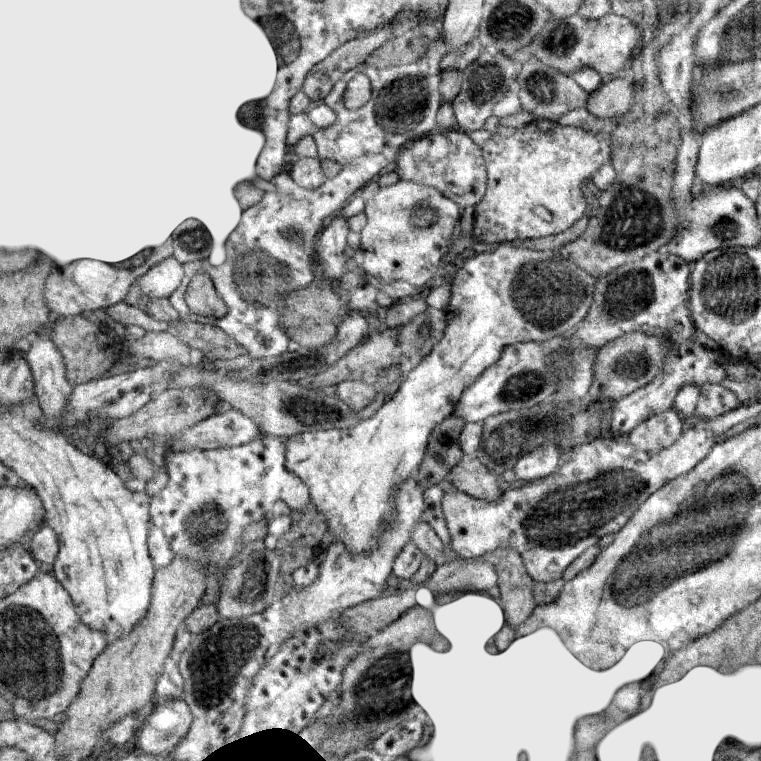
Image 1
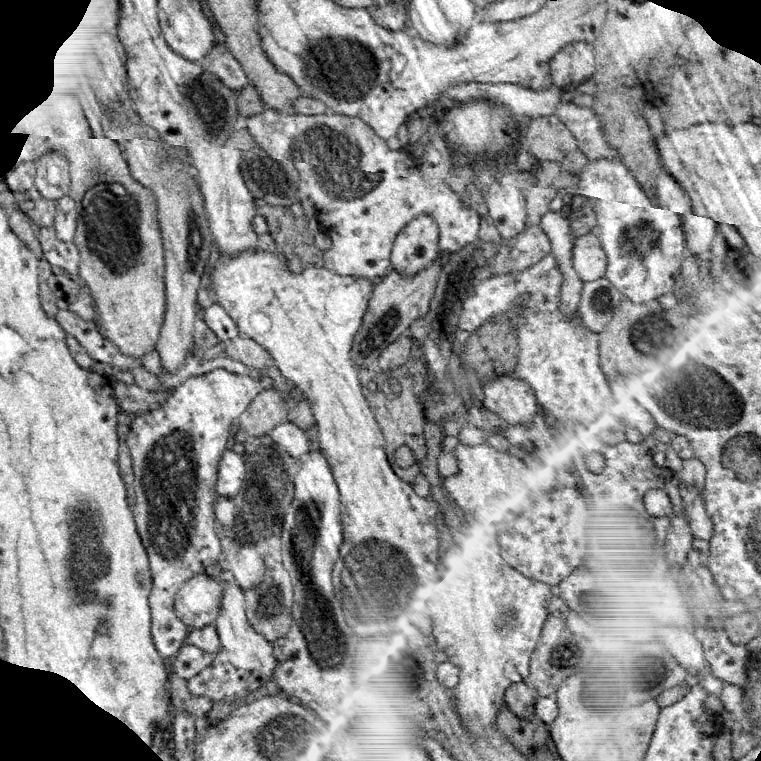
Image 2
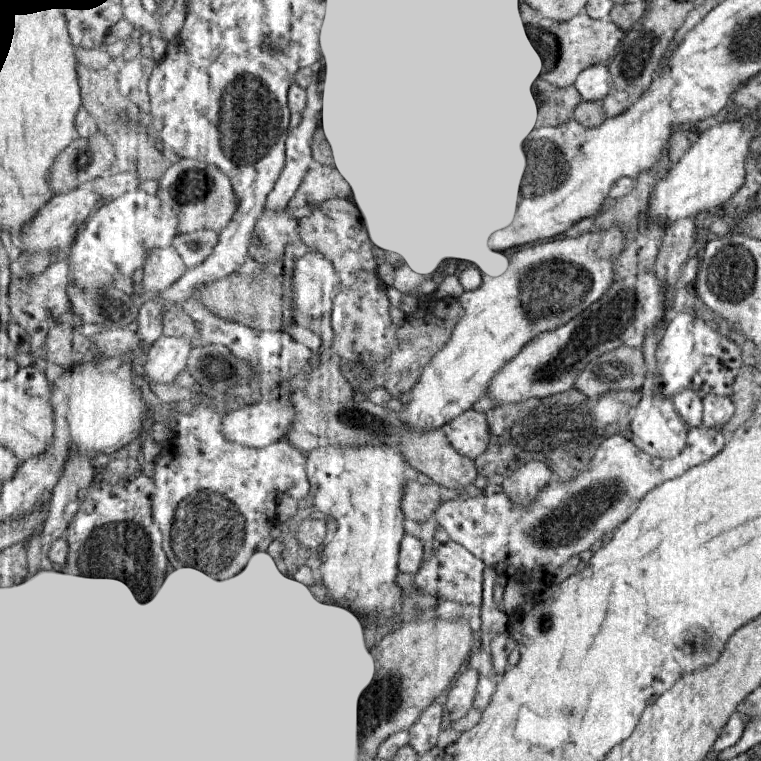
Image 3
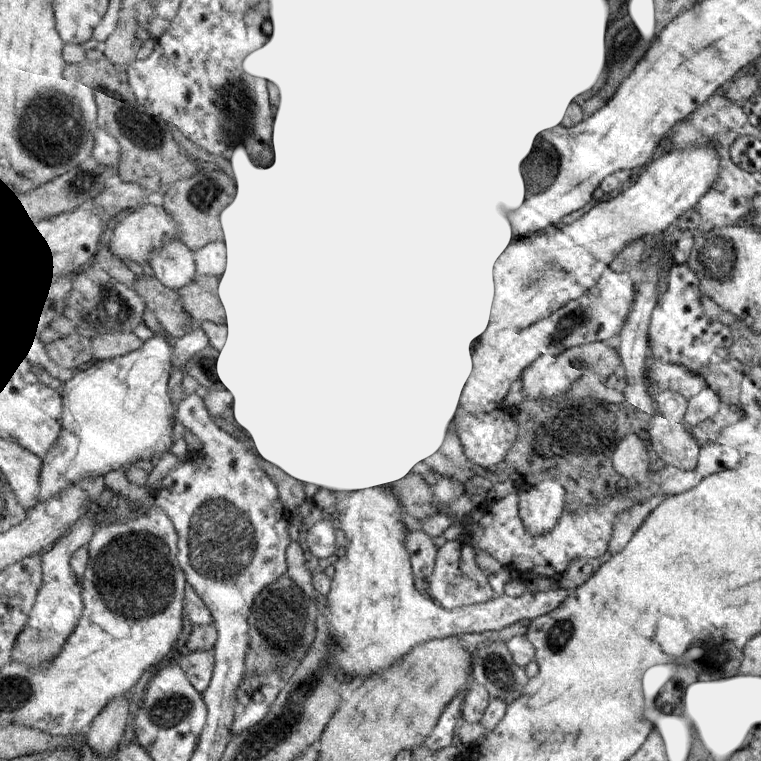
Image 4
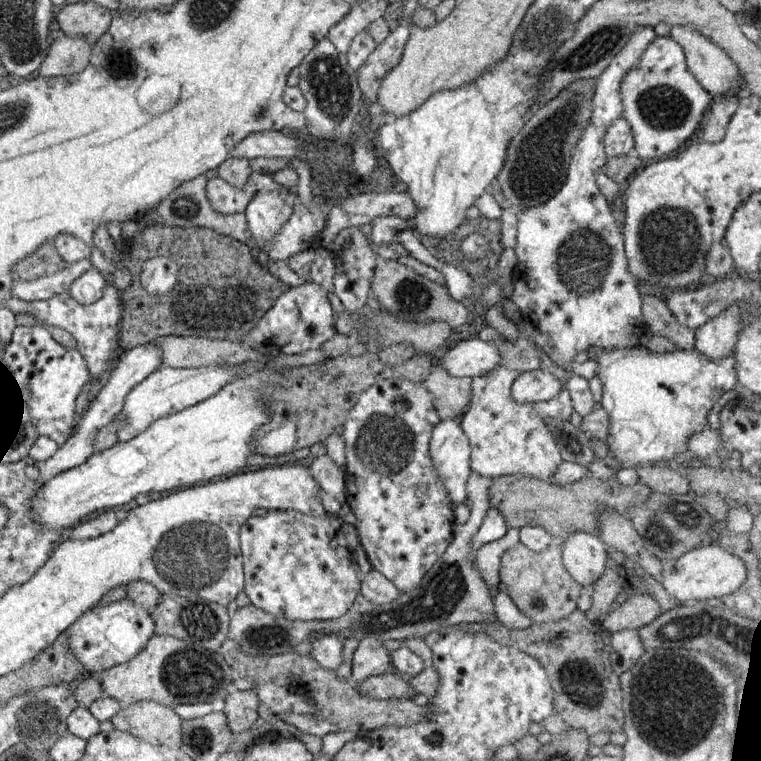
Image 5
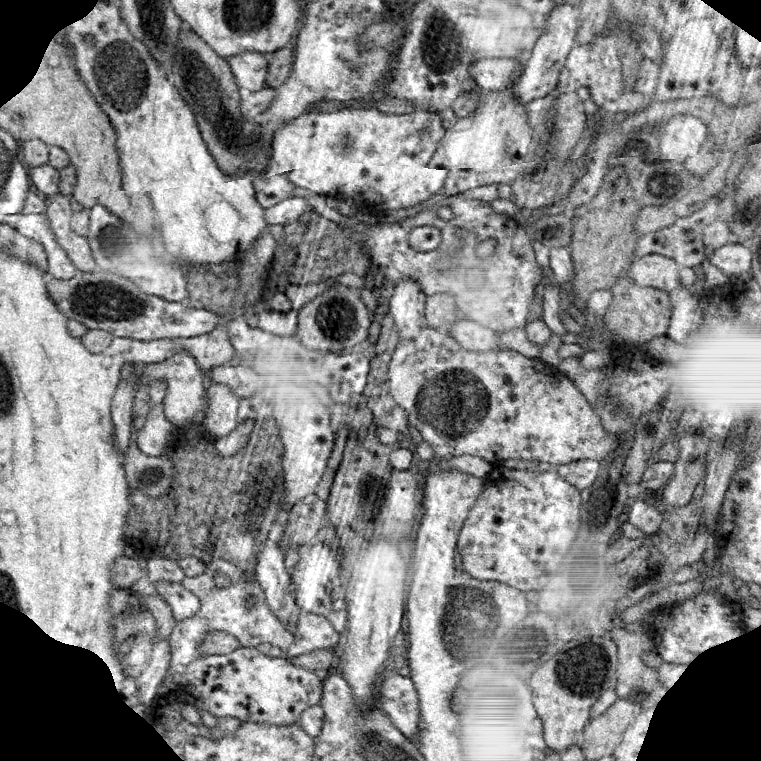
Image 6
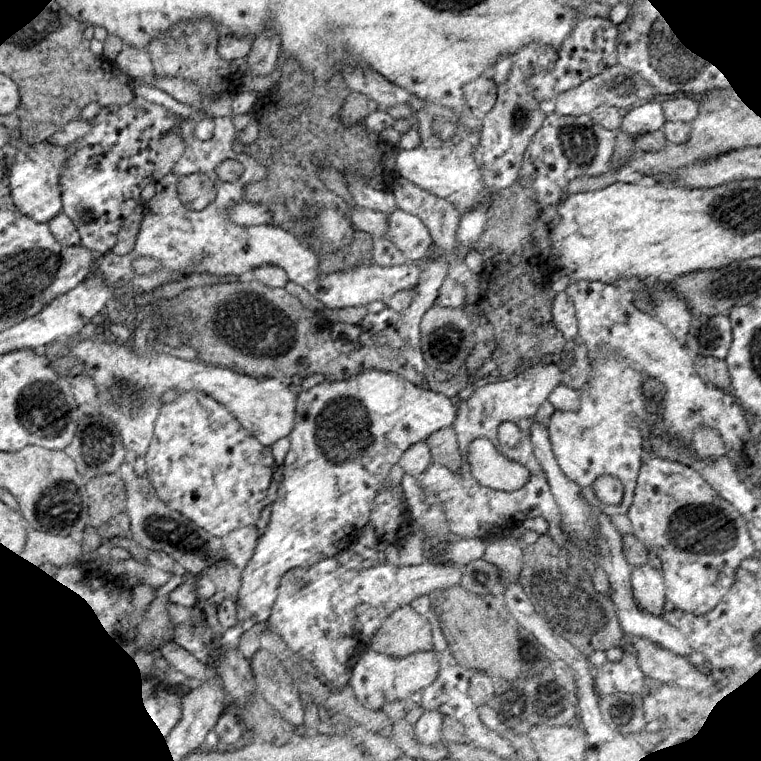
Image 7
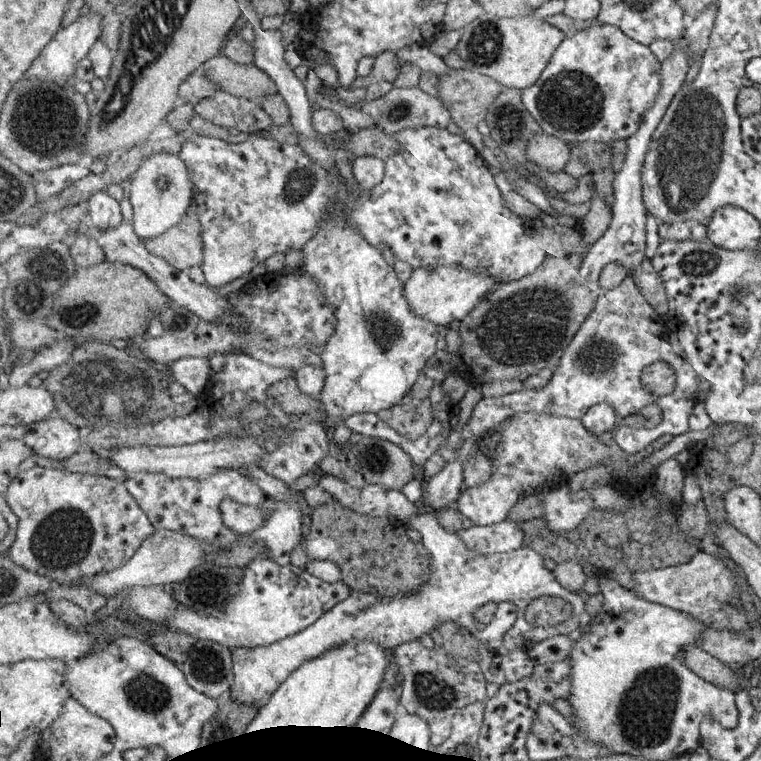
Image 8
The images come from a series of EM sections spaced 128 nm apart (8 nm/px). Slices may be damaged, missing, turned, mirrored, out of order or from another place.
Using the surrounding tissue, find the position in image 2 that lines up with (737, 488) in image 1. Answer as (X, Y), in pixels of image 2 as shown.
(109, 640)

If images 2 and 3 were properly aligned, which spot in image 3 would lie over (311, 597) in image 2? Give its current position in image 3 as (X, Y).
(596, 336)

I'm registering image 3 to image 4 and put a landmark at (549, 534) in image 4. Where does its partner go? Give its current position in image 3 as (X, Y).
(534, 526)

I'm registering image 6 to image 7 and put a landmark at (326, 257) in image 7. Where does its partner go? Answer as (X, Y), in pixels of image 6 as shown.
(285, 461)

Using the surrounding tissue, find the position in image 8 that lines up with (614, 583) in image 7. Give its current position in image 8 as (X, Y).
(85, 430)

